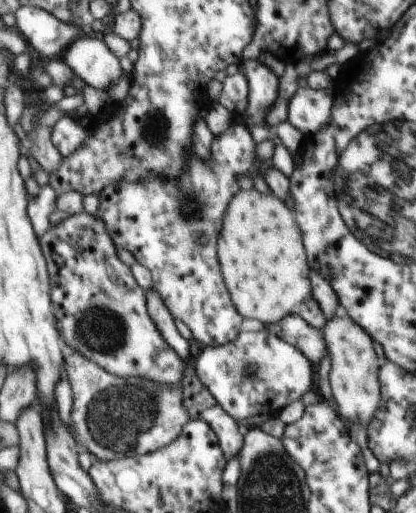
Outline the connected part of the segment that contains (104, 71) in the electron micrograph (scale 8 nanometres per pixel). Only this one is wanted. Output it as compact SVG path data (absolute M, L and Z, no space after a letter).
M89 34L76 39L62 55L73 73L89 85L102 89L125 76L121 60L116 57L103 37Z

